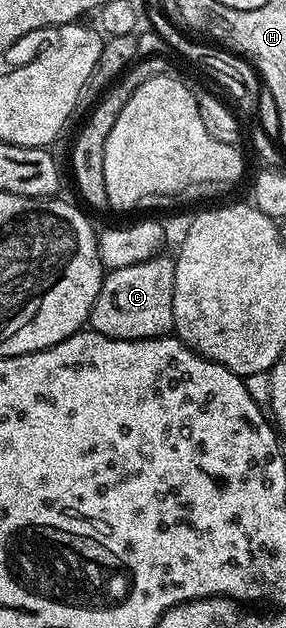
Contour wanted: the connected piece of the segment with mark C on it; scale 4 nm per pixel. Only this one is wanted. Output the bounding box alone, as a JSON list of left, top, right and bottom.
[88,257,175,340]

